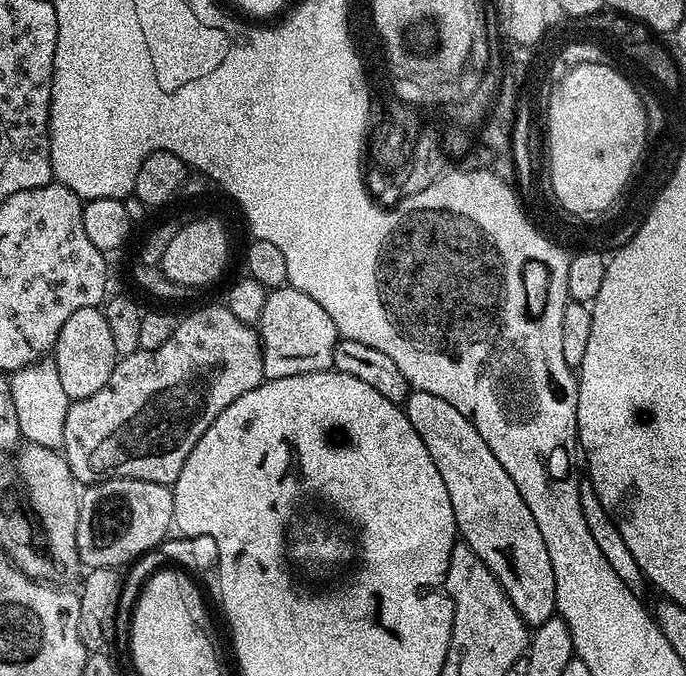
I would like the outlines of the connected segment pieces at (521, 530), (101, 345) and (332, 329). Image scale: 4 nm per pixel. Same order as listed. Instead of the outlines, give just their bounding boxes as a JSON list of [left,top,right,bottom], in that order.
[[403,390,557,629],[54,307,118,401],[258,286,338,379]]

